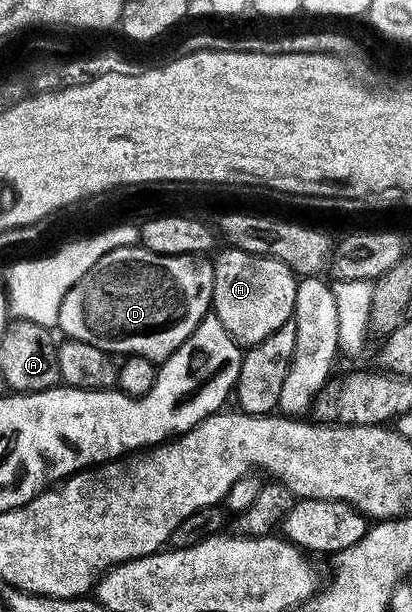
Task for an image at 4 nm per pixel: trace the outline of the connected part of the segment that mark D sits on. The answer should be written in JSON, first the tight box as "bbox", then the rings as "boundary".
{"bbox":[58,246,215,364],"boundary":[[[123,246],[120,250],[114,250],[100,260],[96,266],[89,272],[89,276],[82,278],[73,288],[73,292],[69,292],[69,296],[65,298],[65,304],[61,306],[61,316],[59,317],[58,329],[63,330],[63,338],[80,342],[81,344],[89,344],[93,348],[101,348],[101,352],[112,356],[126,356],[127,358],[147,358],[156,364],[162,364],[168,358],[177,353],[177,351],[185,345],[197,332],[197,328],[212,313],[213,303],[215,300],[215,267],[207,264],[202,266],[198,257],[190,258],[189,256],[161,256],[154,254],[152,250],[140,248],[139,246]]]}

